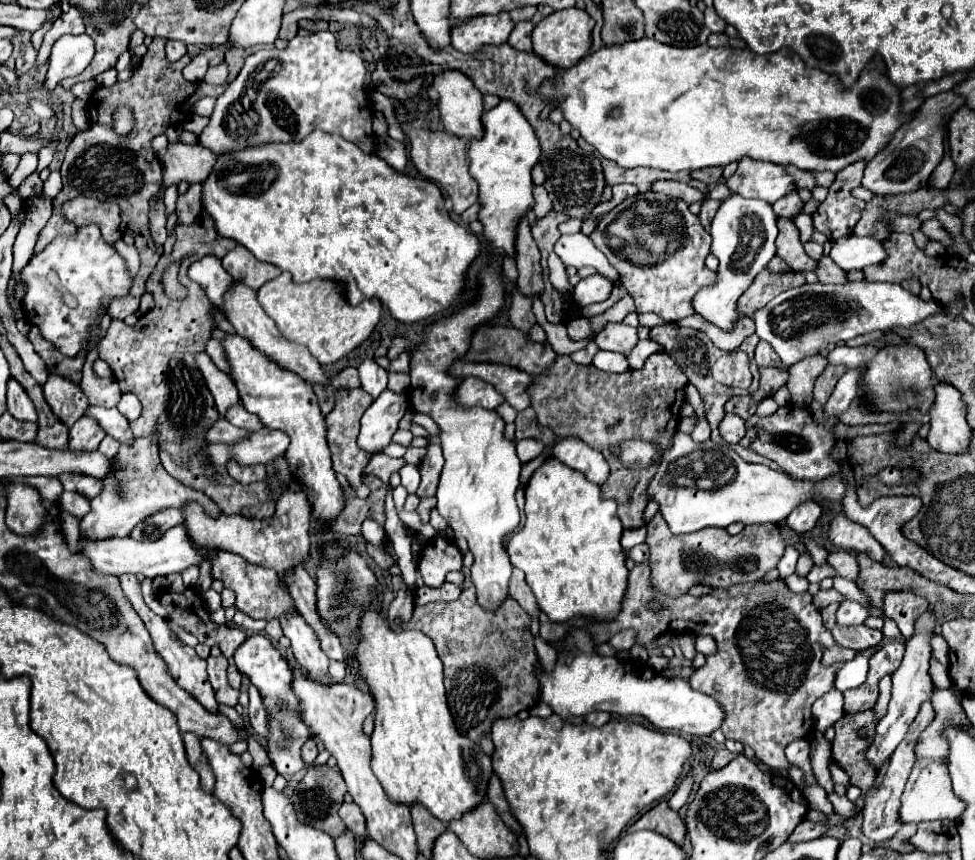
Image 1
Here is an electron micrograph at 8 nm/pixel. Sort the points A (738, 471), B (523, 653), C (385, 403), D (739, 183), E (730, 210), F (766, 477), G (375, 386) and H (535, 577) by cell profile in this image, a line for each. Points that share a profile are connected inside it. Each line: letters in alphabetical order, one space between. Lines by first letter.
A F
B
C
D
E
G
H

